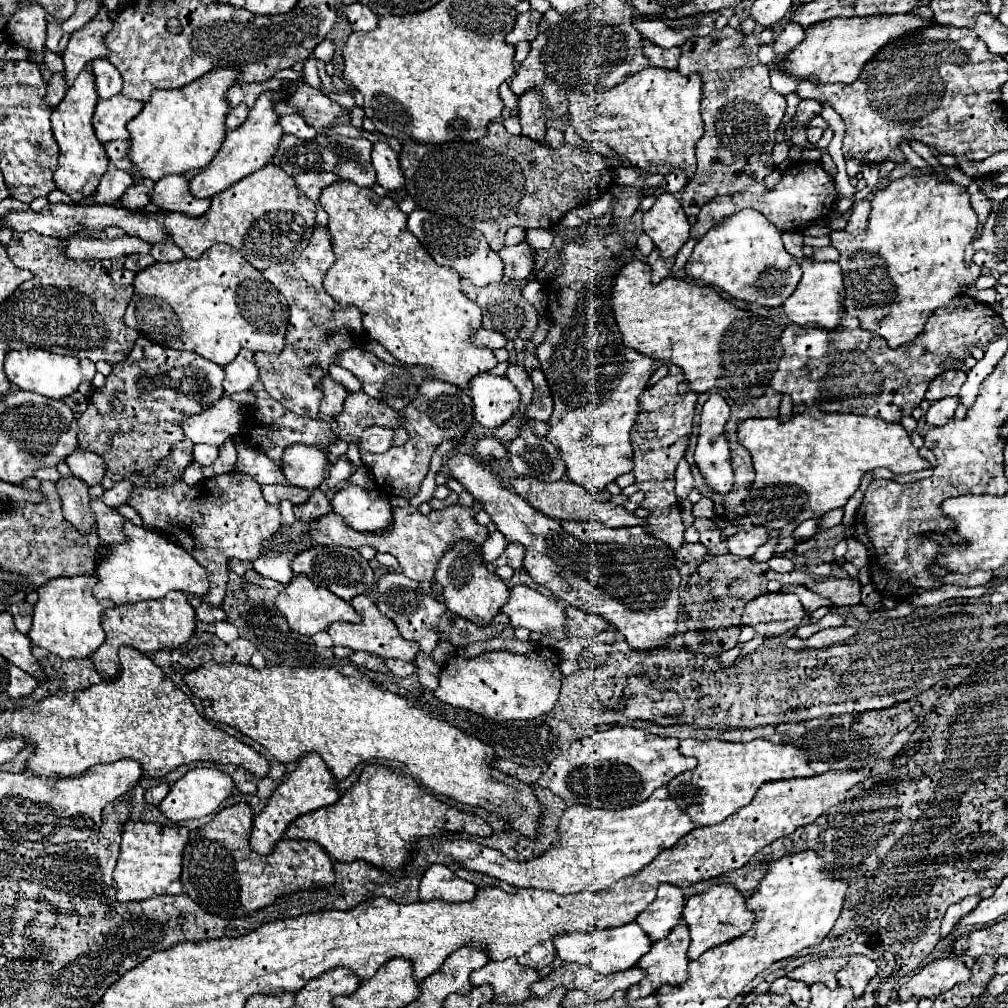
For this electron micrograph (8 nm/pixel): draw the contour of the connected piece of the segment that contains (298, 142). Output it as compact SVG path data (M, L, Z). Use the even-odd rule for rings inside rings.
M282 135L280 149L274 153L270 163L280 165L292 177L304 171L330 171L330 173L336 173L340 179L352 181L360 187L372 187L376 181L376 173L370 161L370 151L372 151L372 143L364 137L352 139L344 135L330 135L330 137L318 135L312 141L304 141L304 139L298 139L296 135Z

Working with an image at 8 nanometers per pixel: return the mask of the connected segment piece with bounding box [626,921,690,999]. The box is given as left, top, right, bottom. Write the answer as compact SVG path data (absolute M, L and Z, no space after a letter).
M678 923L676 929L668 933L668 937L654 941L648 955L640 959L638 967L648 971L646 979L640 981L638 985L630 987L626 993L626 999L640 999L646 997L654 991L658 991L660 985L670 983L670 985L680 985L682 981L688 979L688 927L686 923Z

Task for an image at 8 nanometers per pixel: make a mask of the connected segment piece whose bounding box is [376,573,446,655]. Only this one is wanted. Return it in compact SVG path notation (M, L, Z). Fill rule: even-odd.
M386 573L378 579L376 603L378 603L378 609L396 623L404 639L416 641L420 645L420 651L424 651L426 655L434 651L434 647L438 645L438 617L446 611L444 603L422 595L418 589L418 583L408 579L406 575L392 575L392 573Z

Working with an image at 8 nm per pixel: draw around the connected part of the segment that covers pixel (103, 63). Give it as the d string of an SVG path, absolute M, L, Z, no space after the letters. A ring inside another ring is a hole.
M96 59L92 63L92 73L96 77L98 97L108 99L108 97L118 95L122 91L122 77L108 59Z

